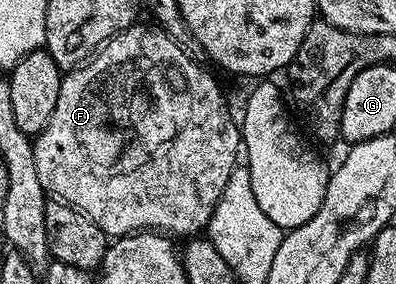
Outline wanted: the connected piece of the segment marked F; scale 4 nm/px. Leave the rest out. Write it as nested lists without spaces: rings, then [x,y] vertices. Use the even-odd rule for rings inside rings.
[[[134,24],[121,34],[115,34],[109,42],[87,64],[67,71],[61,77],[58,104],[54,104],[54,116],[46,124],[41,134],[35,135],[34,165],[38,168],[38,180],[42,183],[45,195],[66,202],[75,210],[81,210],[86,217],[94,220],[98,228],[109,236],[127,236],[137,232],[167,232],[169,235],[184,234],[196,236],[207,227],[215,206],[226,188],[228,177],[237,169],[236,153],[242,150],[242,130],[228,111],[228,102],[220,91],[220,86],[192,59],[193,55],[181,48],[164,30],[155,25]]]

